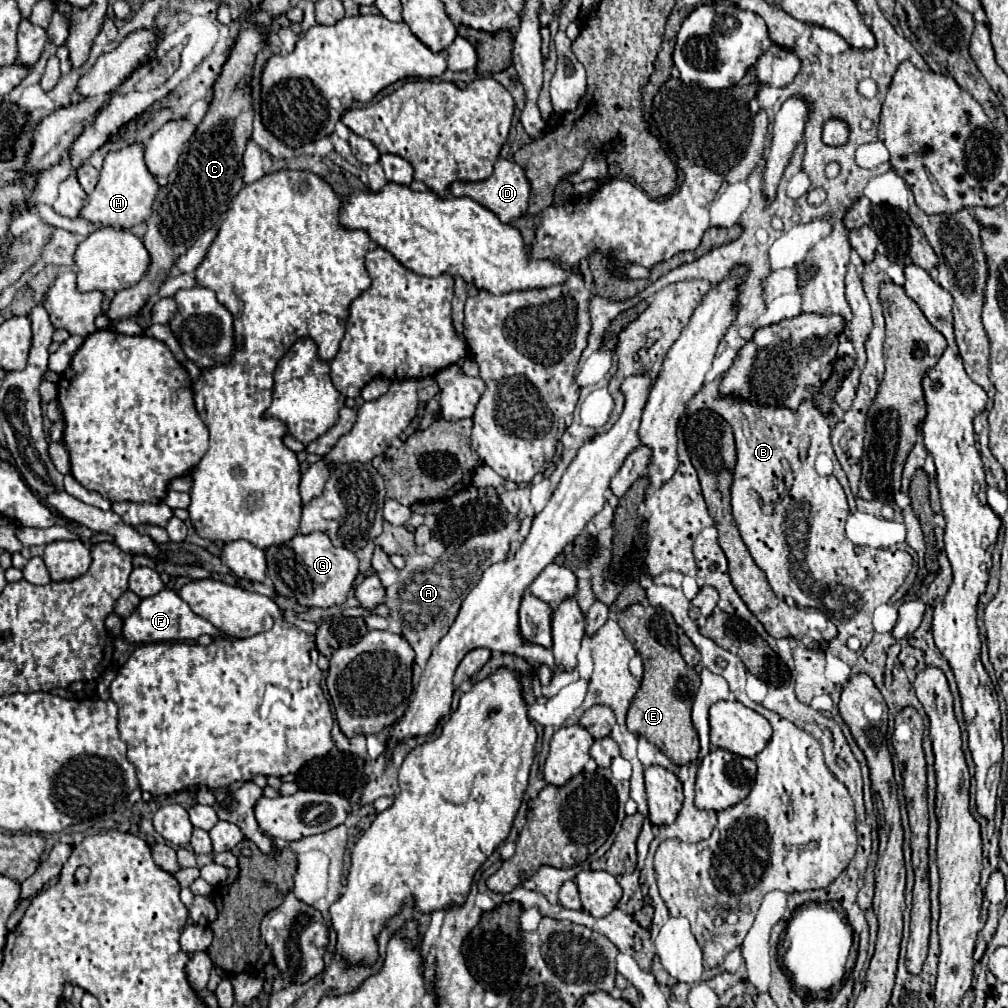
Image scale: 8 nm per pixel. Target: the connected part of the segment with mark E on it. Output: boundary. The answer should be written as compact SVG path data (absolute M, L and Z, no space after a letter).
M634 604L618 614L618 624L644 662L642 686L636 692L632 706L628 710L628 730L652 742L678 766L696 762L698 736L690 720L690 710L692 710L692 700L700 686L700 678L688 664L684 668L684 658L678 650L678 636L676 636L678 626L672 614L662 608Z

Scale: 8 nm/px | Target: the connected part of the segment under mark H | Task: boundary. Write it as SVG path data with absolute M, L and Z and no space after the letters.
M130 144L118 152L106 154L104 166L100 170L100 180L94 192L88 196L88 204L82 208L80 216L96 224L128 230L152 214L152 204L158 194L158 188L160 186L154 174L146 168L146 162L144 162L144 146Z

